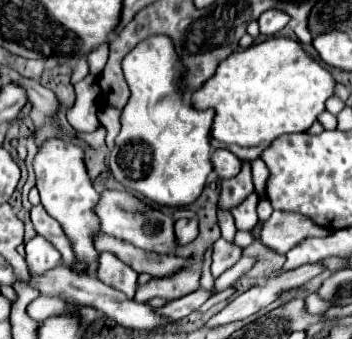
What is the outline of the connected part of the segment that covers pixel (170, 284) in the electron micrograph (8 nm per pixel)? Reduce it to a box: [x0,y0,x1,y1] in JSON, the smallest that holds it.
[135,265,201,301]

